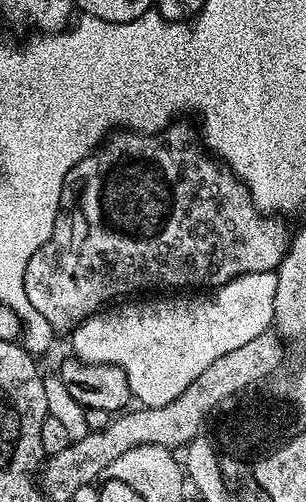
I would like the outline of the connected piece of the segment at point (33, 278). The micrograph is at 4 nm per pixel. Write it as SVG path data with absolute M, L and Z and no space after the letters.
M178 121L157 133L143 133L141 131L119 130L111 134L101 145L94 148L88 157L81 159L76 166L66 174L60 193L60 205L56 225L52 229L52 237L36 253L32 253L32 261L28 261L28 269L24 273L24 293L28 293L28 301L32 301L36 313L52 325L55 333L73 332L75 327L82 324L89 315L103 310L111 302L113 295L130 297L133 291L150 293L153 287L162 289L213 289L222 287L228 281L240 277L244 273L264 273L278 268L282 258L286 256L288 246L288 231L281 218L271 217L258 210L258 206L250 200L250 192L245 183L231 173L225 163L219 161L211 152L207 151L200 142L199 136L188 124Z

